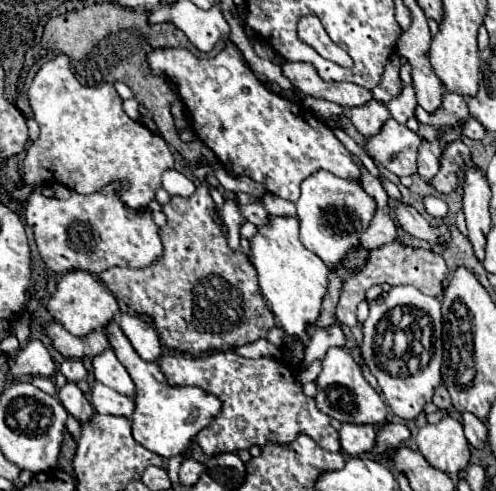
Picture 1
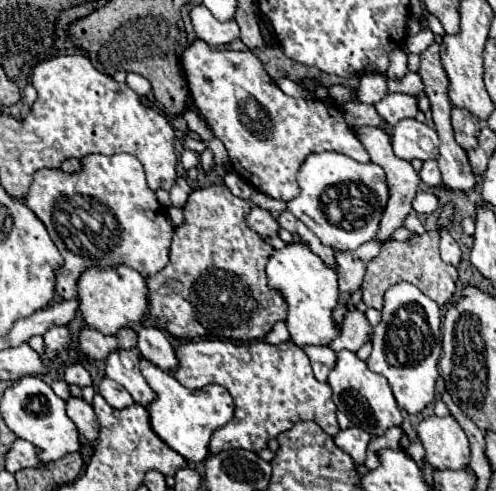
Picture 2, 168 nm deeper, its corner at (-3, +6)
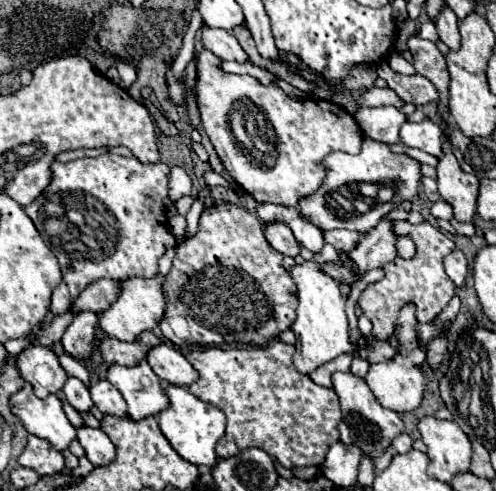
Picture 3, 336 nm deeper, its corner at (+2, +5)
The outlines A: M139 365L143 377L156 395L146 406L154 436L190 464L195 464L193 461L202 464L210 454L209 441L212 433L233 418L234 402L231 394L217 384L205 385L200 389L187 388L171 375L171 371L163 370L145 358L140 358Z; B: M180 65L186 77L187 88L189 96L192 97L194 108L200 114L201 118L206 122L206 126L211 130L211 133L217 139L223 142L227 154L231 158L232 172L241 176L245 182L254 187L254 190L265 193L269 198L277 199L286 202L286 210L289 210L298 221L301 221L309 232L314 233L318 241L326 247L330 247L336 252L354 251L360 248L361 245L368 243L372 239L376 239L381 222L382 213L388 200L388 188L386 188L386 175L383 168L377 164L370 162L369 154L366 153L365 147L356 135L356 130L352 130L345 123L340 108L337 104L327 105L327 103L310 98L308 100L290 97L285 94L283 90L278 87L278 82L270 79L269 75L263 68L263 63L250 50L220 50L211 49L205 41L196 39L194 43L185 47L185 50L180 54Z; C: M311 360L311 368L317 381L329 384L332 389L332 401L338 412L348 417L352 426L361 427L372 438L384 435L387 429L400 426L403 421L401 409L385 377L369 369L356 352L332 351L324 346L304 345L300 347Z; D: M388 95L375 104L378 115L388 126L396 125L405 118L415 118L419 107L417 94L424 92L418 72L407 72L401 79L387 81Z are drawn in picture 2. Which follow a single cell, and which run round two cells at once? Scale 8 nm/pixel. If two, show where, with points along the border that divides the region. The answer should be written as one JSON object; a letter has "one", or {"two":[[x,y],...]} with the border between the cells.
{"A":"one","B":{"two":[[369,162],[359,162],[334,150],[312,153],[297,171],[299,192],[286,202]]},"C":{"two":[[337,352],[335,362],[328,372],[326,382]]},"D":{"two":[[388,94],[390,92],[405,92],[415,96]]}}

